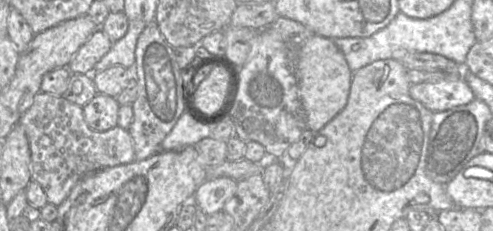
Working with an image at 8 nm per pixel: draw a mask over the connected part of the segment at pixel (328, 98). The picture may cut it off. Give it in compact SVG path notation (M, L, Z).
M312 35L299 46L296 72L307 129L318 132L347 104L353 72L333 41L320 35Z

